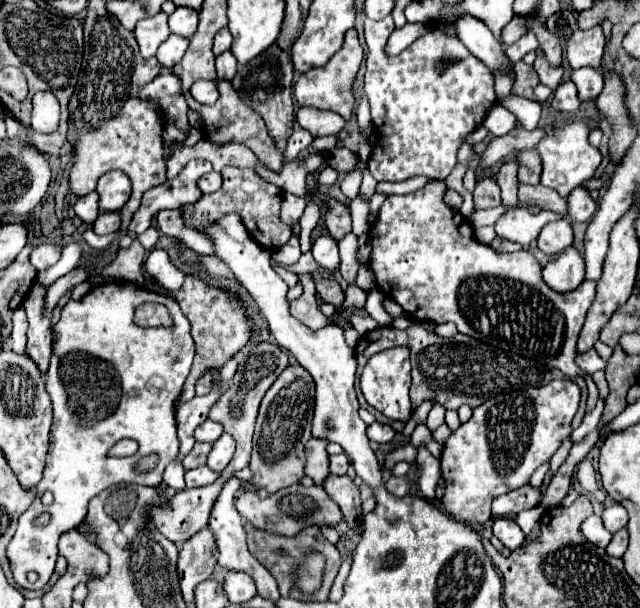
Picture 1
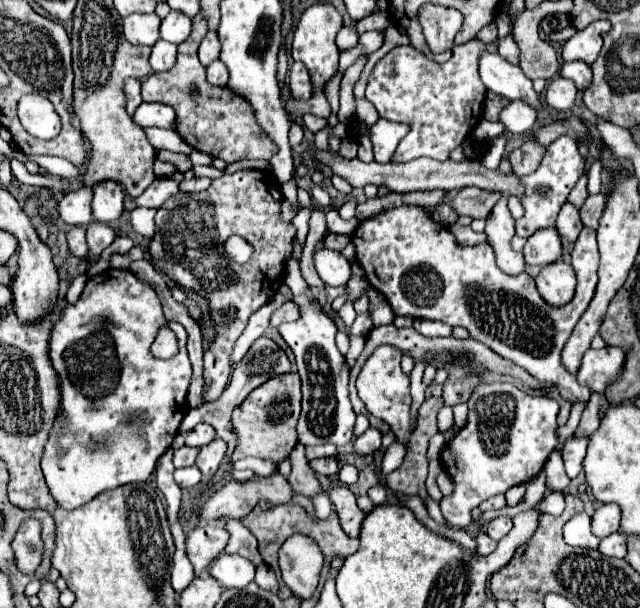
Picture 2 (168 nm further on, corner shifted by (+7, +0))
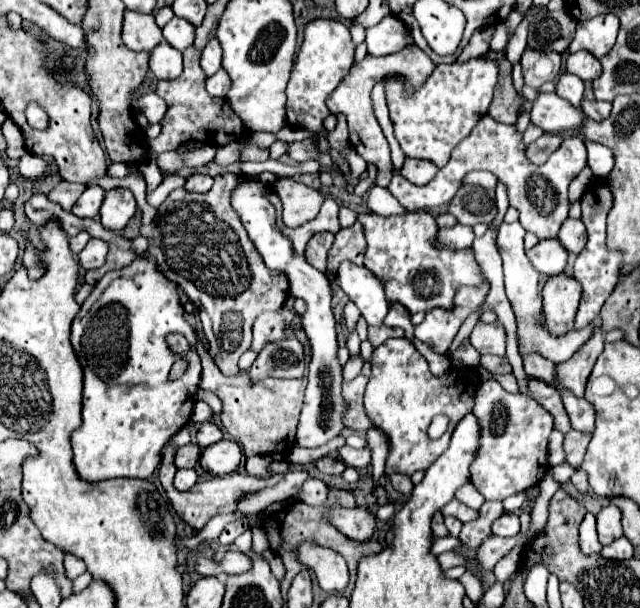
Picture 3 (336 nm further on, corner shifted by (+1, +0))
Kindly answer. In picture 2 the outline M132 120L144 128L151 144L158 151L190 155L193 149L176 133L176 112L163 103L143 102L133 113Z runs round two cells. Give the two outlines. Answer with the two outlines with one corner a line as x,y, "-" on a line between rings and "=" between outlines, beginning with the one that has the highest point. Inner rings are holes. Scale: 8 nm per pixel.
143,102
133,113
132,120
142,128
175,130
177,116
169,105
=
144,128
144,132
158,151
164,150
172,153
183,153
184,155
190,155
193,151
192,147
176,133
176,130

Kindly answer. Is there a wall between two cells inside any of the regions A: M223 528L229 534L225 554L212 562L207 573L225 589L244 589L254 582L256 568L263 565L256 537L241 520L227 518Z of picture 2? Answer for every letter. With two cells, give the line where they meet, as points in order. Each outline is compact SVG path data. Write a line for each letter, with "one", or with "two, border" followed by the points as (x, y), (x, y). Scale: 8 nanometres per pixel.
A: two, border (225, 554), (236, 554), (246, 558), (255, 568)

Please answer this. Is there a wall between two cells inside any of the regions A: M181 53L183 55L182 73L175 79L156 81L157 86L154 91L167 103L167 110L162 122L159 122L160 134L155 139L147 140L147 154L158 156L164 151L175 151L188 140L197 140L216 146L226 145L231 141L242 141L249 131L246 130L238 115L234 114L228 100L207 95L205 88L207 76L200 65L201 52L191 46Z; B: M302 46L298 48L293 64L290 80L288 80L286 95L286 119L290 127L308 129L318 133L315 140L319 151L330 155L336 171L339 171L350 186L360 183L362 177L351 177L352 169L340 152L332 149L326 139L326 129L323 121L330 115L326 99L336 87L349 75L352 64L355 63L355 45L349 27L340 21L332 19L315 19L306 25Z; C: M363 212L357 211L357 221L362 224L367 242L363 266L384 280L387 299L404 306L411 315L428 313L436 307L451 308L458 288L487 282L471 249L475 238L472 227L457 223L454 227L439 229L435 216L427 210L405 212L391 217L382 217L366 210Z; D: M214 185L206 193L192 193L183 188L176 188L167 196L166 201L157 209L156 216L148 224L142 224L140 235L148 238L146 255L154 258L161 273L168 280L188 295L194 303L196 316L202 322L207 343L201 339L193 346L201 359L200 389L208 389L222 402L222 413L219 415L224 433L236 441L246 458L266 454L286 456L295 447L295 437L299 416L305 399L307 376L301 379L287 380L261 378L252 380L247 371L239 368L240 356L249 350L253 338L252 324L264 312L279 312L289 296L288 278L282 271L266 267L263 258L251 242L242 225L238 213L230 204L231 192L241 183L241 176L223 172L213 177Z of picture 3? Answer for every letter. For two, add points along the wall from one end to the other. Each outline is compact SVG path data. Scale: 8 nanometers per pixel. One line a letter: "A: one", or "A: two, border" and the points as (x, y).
A: one
B: one
C: two, border (439, 229), (433, 242), (437, 247), (450, 249), (470, 248)
D: two, border (206, 344), (205, 347), (209, 356), (223, 374), (234, 375), (238, 371), (240, 372)

